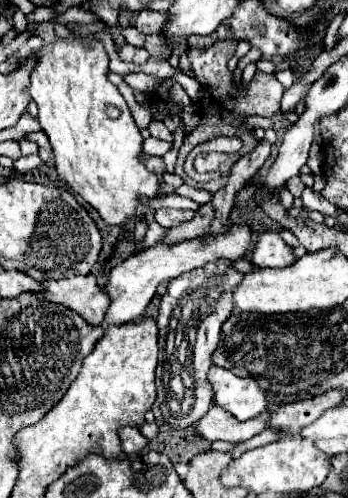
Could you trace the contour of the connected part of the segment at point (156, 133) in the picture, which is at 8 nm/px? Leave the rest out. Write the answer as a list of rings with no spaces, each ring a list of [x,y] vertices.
[[[152,120],[148,126],[148,130],[152,137],[173,143],[174,135],[171,133],[162,121]]]

